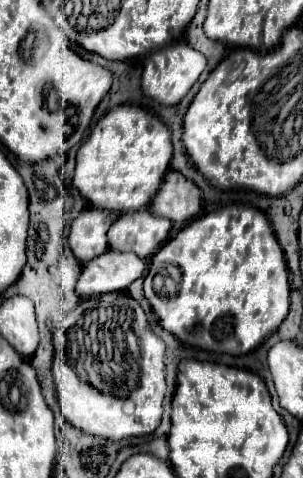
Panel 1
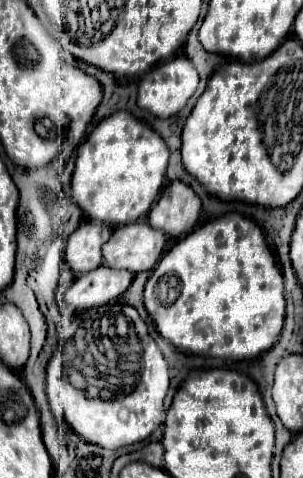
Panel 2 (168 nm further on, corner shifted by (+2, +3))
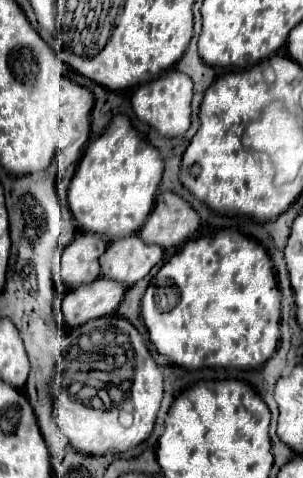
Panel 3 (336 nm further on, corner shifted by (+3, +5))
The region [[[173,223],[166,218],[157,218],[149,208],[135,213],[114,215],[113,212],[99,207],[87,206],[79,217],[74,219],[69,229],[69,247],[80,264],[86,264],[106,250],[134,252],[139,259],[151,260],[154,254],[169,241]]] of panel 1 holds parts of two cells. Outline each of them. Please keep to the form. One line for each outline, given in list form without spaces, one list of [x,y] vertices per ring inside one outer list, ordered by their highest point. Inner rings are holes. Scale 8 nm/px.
[[[87,206],[84,211],[81,211],[79,217],[74,219],[69,229],[69,247],[80,264],[86,264],[91,259],[97,258],[106,250],[109,250],[107,242],[107,234],[114,220],[114,213],[108,210],[102,210],[99,207]]]
[[[149,208],[116,215],[107,234],[109,250],[134,252],[149,261],[169,241],[172,225],[166,218],[155,217]]]

